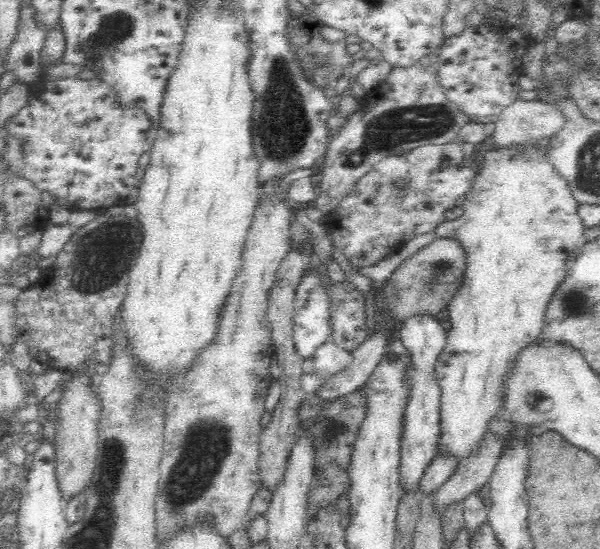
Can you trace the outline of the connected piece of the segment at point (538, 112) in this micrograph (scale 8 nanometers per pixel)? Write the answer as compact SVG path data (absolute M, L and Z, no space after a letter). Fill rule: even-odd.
M540 98L516 100L501 112L489 140L498 146L510 146L549 138L564 128L566 120L556 105Z

